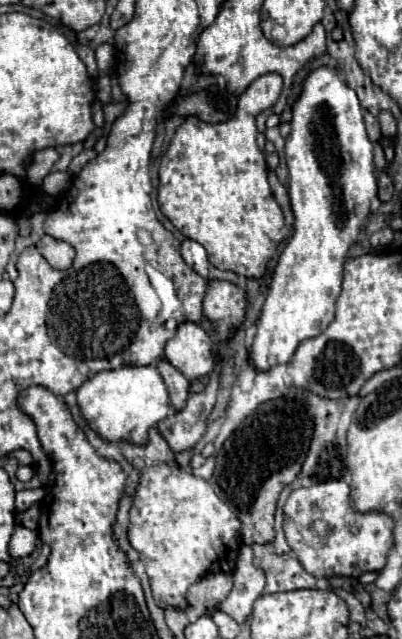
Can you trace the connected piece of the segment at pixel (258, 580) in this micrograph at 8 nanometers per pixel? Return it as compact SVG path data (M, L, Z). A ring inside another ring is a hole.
M244 545L238 557L238 567L234 571L234 587L230 595L218 605L220 611L234 617L238 623L244 623L252 613L252 603L262 595L266 585L266 575L254 565L252 547Z

